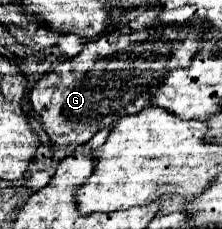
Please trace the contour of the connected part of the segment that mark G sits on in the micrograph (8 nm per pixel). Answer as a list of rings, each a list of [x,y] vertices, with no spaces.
[[[151,20],[143,22],[141,30],[115,30],[111,34],[103,34],[101,38],[89,40],[77,56],[59,62],[53,72],[43,74],[41,80],[33,86],[33,90],[29,92],[31,106],[41,116],[43,130],[49,134],[55,150],[73,150],[81,142],[87,142],[95,134],[95,128],[109,126],[123,116],[141,112],[149,106],[149,94],[157,90],[157,82],[161,82],[165,74],[177,70],[177,66],[189,66],[189,62],[193,62],[193,54],[197,54],[199,46],[203,44],[197,30],[189,30],[189,26],[187,30],[177,30],[177,26],[151,28],[149,22]]]

